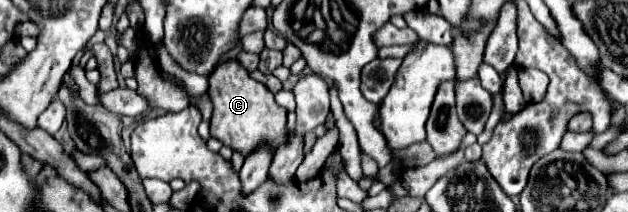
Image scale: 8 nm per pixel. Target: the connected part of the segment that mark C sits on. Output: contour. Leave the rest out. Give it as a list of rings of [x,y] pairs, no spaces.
[[[228,60],[220,64],[214,74],[208,78],[210,88],[208,94],[214,104],[214,114],[210,120],[210,134],[220,140],[224,146],[242,154],[244,158],[252,154],[260,144],[278,150],[278,146],[288,142],[286,128],[286,110],[274,102],[274,94],[266,90],[260,82],[252,80],[248,70],[242,68],[236,60]]]

